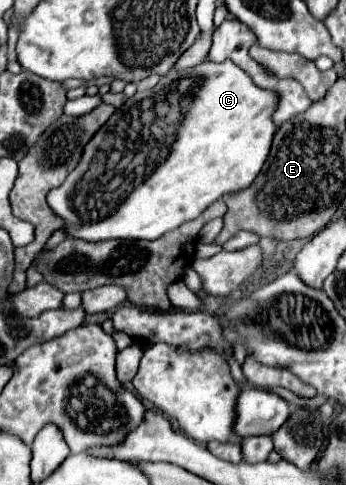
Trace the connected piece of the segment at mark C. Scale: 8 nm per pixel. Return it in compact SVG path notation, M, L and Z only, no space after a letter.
M226 59L222 63L204 61L198 67L190 67L190 71L170 71L168 75L164 75L158 81L156 87L152 87L150 91L142 91L142 93L138 91L132 99L126 99L122 103L122 107L116 109L116 113L106 121L106 125L102 129L98 129L98 133L86 145L78 167L66 177L62 187L56 187L54 191L48 193L48 205L54 209L54 213L58 213L64 219L64 223L66 223L64 229L66 229L68 237L78 237L78 239L84 239L84 241L158 239L166 231L172 231L178 225L182 225L190 219L196 219L208 205L212 205L220 197L224 197L228 193L244 191L246 187L252 185L252 181L260 173L260 169L262 169L262 165L268 157L270 145L272 145L272 137L274 137L274 131L276 131L276 123L274 123L272 117L274 117L276 109L278 109L278 93L258 87L246 75L246 71L242 71L236 63L230 63L230 59Z

